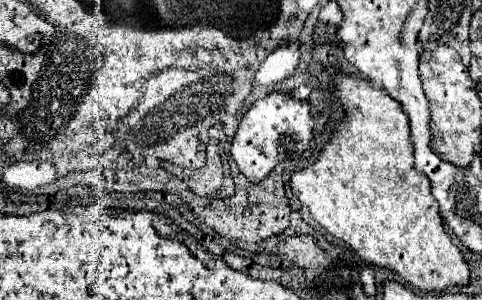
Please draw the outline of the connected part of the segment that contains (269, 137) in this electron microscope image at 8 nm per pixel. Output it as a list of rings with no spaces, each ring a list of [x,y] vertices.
[[[272,92],[262,100],[256,100],[240,120],[232,140],[230,152],[238,170],[254,184],[262,182],[276,164],[284,162],[286,158],[296,158],[308,150],[316,118],[318,110],[312,108],[308,100],[298,100],[290,94]]]

